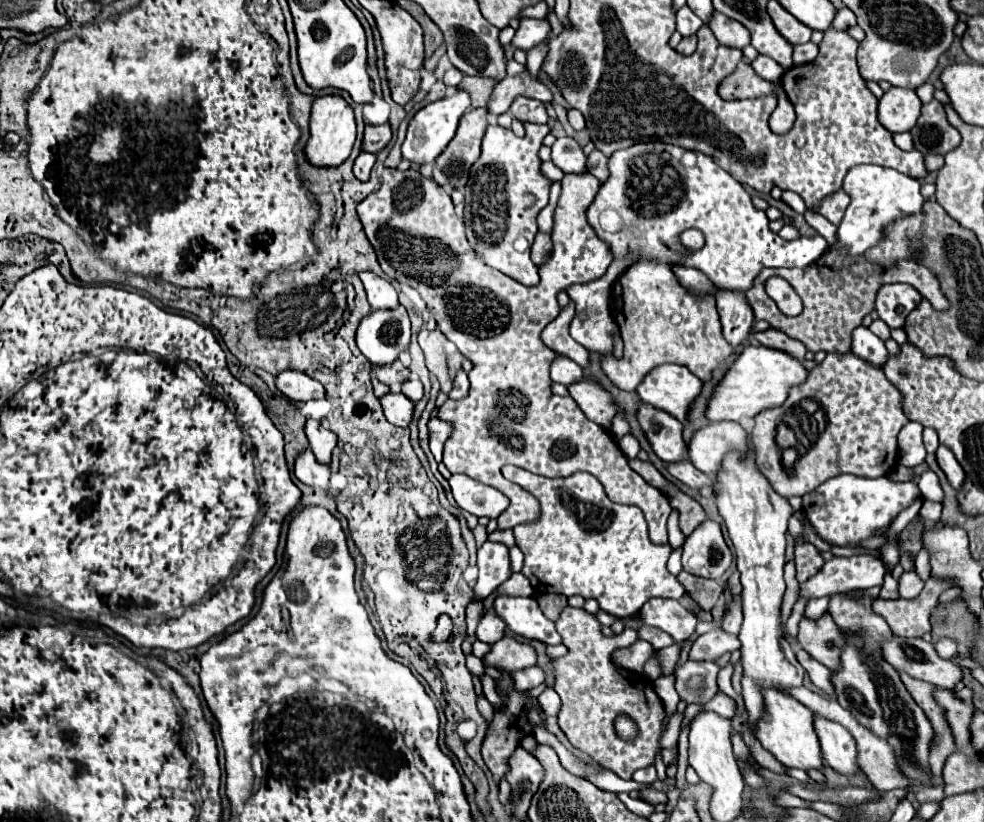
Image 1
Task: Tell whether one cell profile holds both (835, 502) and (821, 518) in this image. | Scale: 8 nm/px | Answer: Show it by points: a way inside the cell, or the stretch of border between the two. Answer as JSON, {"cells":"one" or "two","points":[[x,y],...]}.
{"cells":"one","points":[[824,507]]}

